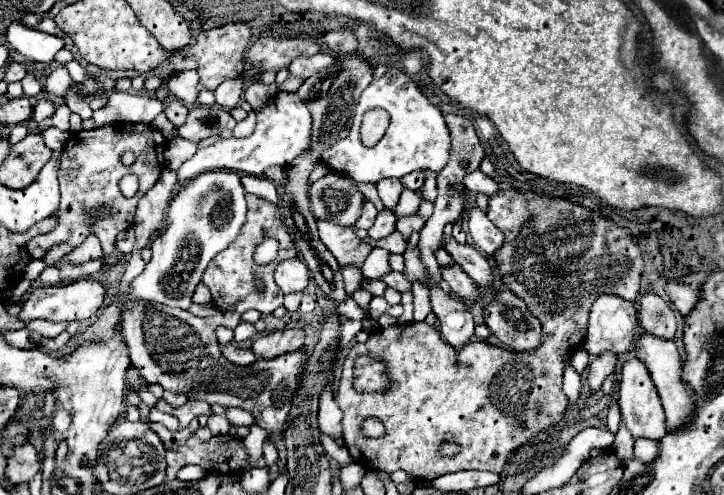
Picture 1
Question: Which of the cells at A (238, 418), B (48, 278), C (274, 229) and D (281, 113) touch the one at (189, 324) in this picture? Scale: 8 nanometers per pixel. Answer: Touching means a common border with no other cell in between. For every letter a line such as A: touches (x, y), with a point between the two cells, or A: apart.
A: touches (245, 410)
B: apart
C: touches (231, 310)
D: touches (177, 179)

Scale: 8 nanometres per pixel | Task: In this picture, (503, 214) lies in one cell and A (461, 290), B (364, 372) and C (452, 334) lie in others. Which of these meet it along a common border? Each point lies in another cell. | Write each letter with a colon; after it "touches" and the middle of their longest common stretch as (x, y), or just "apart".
A: apart
B: touches (386, 370)
C: touches (451, 344)

